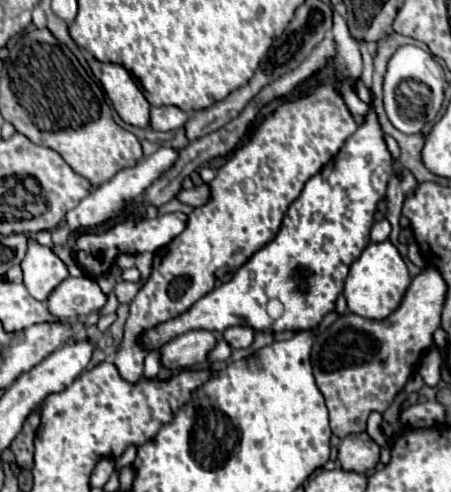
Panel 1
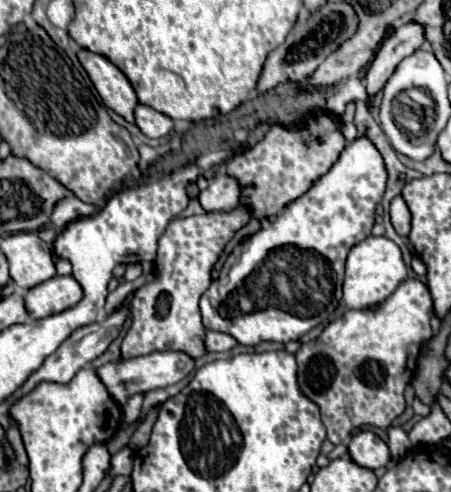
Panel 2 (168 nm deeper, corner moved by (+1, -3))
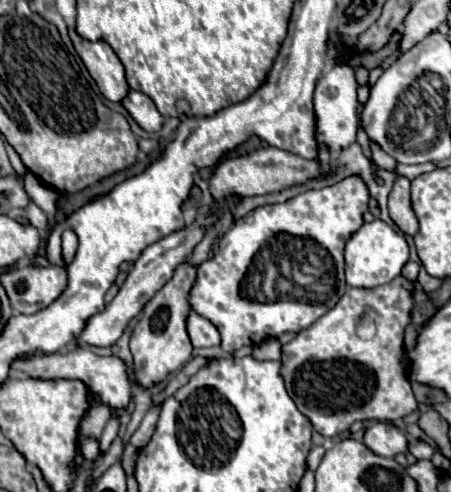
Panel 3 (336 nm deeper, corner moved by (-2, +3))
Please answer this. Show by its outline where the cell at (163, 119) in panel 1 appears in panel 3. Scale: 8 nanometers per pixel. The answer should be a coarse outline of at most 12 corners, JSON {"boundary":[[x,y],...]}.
{"boundary":[[130,90],[122,104],[138,126],[158,132],[164,116],[146,94]]}

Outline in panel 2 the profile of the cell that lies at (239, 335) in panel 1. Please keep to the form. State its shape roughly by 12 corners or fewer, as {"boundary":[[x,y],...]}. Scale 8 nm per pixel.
{"boundary":[[205,332],[207,352],[227,352],[237,342],[229,334]]}

